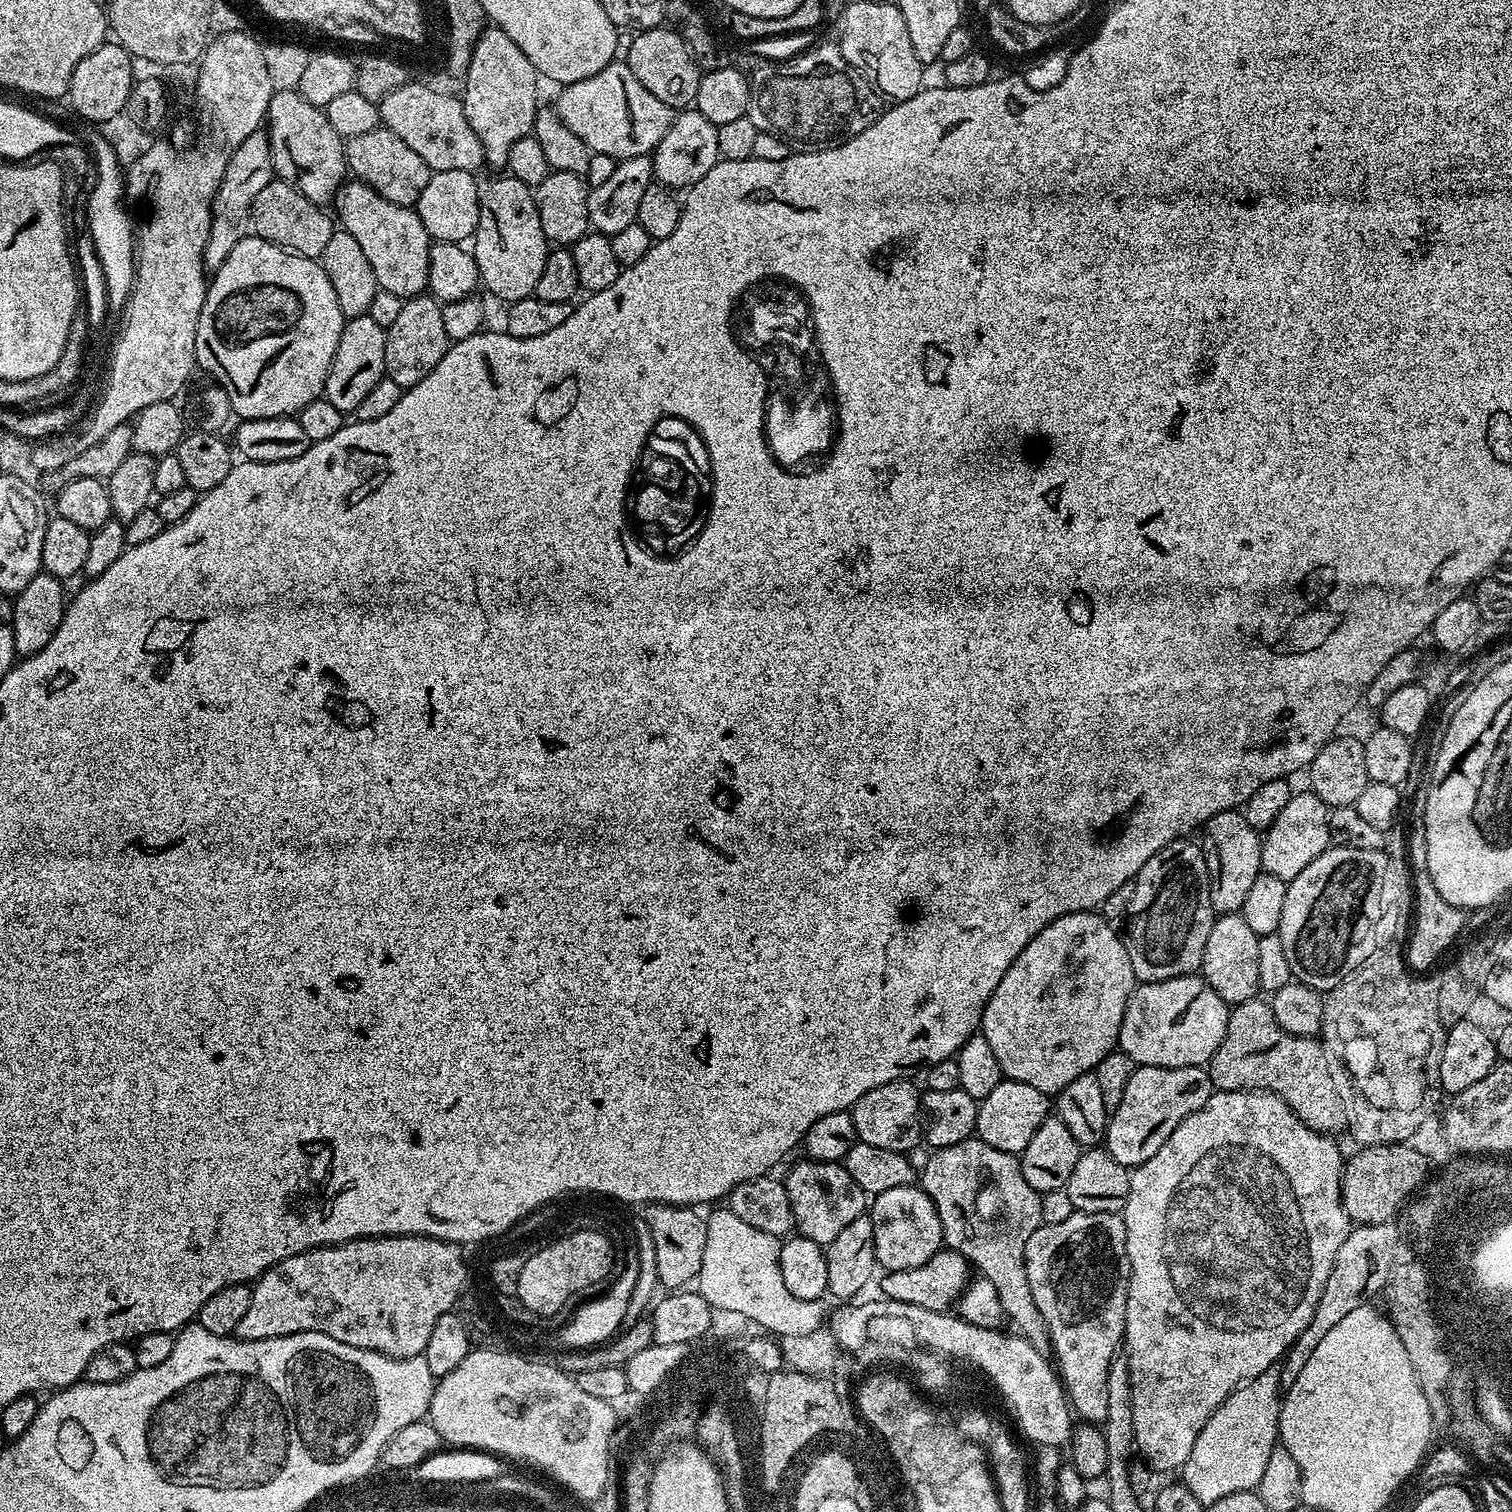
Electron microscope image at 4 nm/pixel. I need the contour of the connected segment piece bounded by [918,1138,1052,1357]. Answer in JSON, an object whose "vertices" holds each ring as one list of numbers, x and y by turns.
{"vertices":[[978,1138,958,1142,958,1146,946,1146,935,1149,932,1157,925,1162,924,1168,919,1169,918,1184,925,1194,932,1199,934,1210,938,1212,938,1218,942,1224,944,1244,951,1251,962,1254,968,1259,969,1265,976,1268,983,1279,989,1280,998,1290,998,1302,1002,1302,1005,1321,1010,1325,1011,1331,1017,1336,1026,1338,1034,1350,1043,1356,1052,1356,1052,1339,1050,1330,1038,1310,1034,1306,1034,1294,1030,1294,1030,1282,1026,1274,1026,1262,1024,1251,1026,1242,1030,1242,1030,1234,1040,1228,1042,1218,1042,1206,1040,1205,1040,1193,1035,1192,1026,1182,1026,1178,1020,1169,1019,1159,1013,1153,1003,1152]]}

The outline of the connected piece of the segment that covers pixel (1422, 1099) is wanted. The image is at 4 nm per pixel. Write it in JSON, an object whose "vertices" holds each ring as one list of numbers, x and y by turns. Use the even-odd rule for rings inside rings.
{"vertices":[[1381,947,1372,959,1325,995,1323,1035,1328,1036,1329,1045,1336,1044,1345,1070,1368,1103,1368,1108,1358,1109,1350,1120,1350,1132,1352,1128,1357,1145,1408,1142,1415,1126,1435,1117,1441,1107,1440,1067,1446,1026,1438,1014,1438,983,1424,979,1428,978,1408,967,1401,949],[1354,1020,1366,1024,1364,1028,1372,1026,1362,1044,1374,1044,1372,1052,1374,1056,1378,1052,1378,1058,1356,1062,1352,1044,1360,1044,1360,1038,1354,1038]]}

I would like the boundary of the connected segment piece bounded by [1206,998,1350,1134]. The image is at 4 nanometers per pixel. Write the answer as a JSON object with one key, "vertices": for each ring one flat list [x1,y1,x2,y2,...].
{"vertices":[[1257,998,1235,1005,1229,1011,1226,1034,1218,1046,1218,1050,1206,1067,1212,1079,1212,1087,1217,1092,1273,1092,1292,1108,1292,1112,1303,1124,1325,1134,1337,1134,1345,1131,1350,1120,1350,1112,1344,1109,1344,1096,1336,1085,1336,1076,1332,1073,1332,1064,1328,1061,1329,1049,1319,1039,1310,1036,1295,1036,1282,1026,1278,1026,1278,1018,1274,1018,1274,1010,1267,999]]}

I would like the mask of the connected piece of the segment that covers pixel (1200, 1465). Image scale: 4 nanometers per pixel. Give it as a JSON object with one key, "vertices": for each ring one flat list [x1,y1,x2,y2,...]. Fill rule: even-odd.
{"vertices":[[1275,1367,1258,1374,1258,1378,1249,1380,1247,1384,1235,1388,1224,1399,1222,1406,1218,1406,1218,1410,1214,1410,1210,1422,1206,1422,1206,1426,1202,1426,1202,1434,1198,1434,1198,1438,1194,1442,1194,1450,1190,1450,1190,1458,1182,1469,1184,1487,1190,1489,1194,1498,1198,1498,1201,1504,1207,1506,1218,1502,1218,1498,1226,1498,1226,1494,1259,1489,1260,1479,1266,1473,1270,1456,1278,1447,1281,1403,1280,1368]]}

